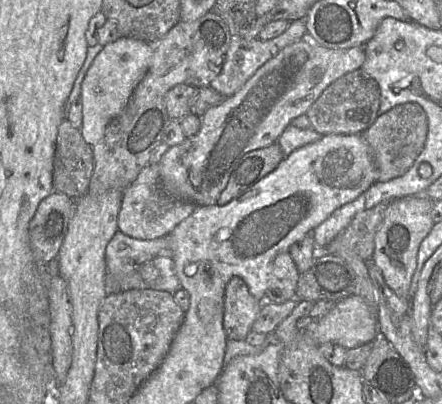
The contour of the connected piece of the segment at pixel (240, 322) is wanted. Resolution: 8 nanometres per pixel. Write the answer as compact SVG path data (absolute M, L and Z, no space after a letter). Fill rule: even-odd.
M233 276L225 289L223 328L228 339L245 341L258 317L262 303L255 299L246 283Z

